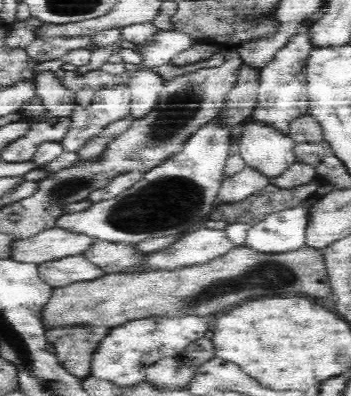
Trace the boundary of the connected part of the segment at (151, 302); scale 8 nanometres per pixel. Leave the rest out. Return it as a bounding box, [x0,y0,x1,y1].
[43,246,333,328]

